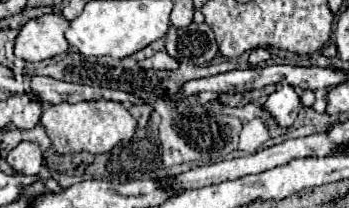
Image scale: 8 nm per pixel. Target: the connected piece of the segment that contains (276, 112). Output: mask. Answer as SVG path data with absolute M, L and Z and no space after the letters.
M278 84L276 90L268 96L264 108L278 120L278 124L282 128L288 128L288 126L292 126L292 122L296 120L300 108L302 108L300 94L290 84Z

